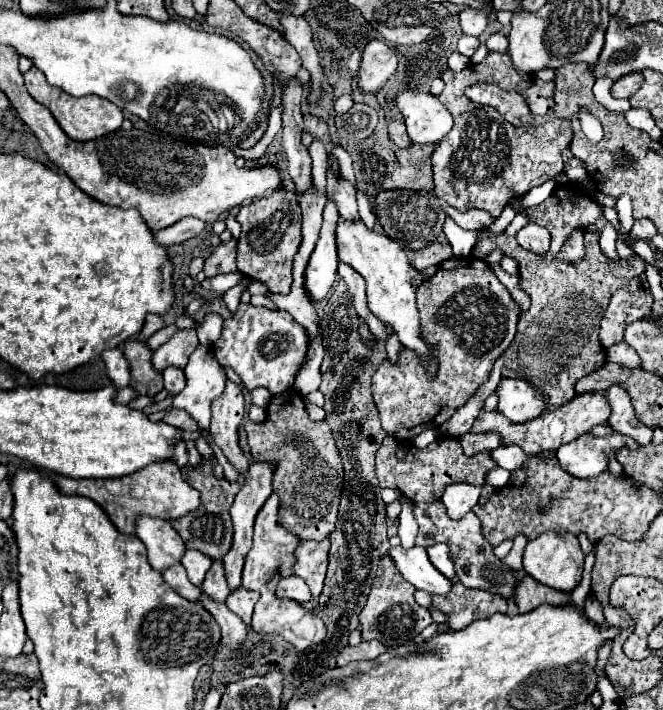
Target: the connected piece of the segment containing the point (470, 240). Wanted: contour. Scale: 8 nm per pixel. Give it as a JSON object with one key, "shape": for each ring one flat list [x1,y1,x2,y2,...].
{"shape":[[447,218,443,225,443,232,453,248,453,254,467,256,467,254,471,254,471,248,475,246,477,237,482,230,463,230,455,222,451,222,451,218]]}

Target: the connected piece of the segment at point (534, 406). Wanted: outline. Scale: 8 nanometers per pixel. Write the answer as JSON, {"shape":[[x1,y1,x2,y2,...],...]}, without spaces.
{"shape":[[501,378,497,386,499,412,515,424,537,418,545,410,543,394,521,378]]}

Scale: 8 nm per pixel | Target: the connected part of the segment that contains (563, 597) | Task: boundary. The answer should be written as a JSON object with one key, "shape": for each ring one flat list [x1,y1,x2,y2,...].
{"shape":[[525,576,525,578,521,578,521,582,517,586,515,602,517,602,519,612,531,612,531,610,539,608,541,604,551,604,551,606,571,604,571,598,567,592,547,588,541,582,535,582,535,578]]}

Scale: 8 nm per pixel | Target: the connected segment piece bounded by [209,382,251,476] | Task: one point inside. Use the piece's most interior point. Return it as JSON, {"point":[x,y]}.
{"point":[228,410]}

